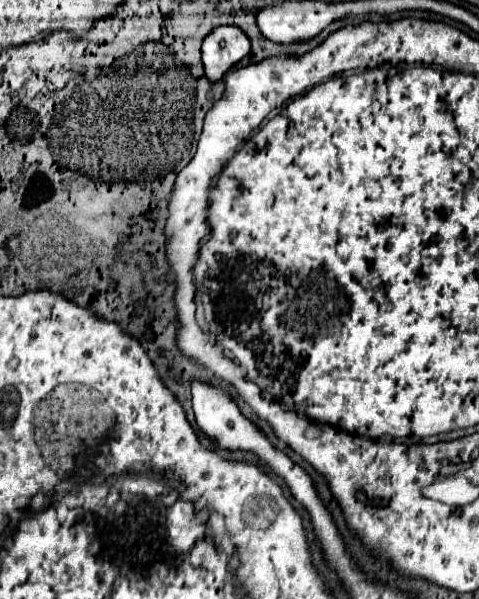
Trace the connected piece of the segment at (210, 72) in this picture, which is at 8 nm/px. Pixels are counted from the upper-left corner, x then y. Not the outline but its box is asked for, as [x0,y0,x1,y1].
[202,25,250,81]

